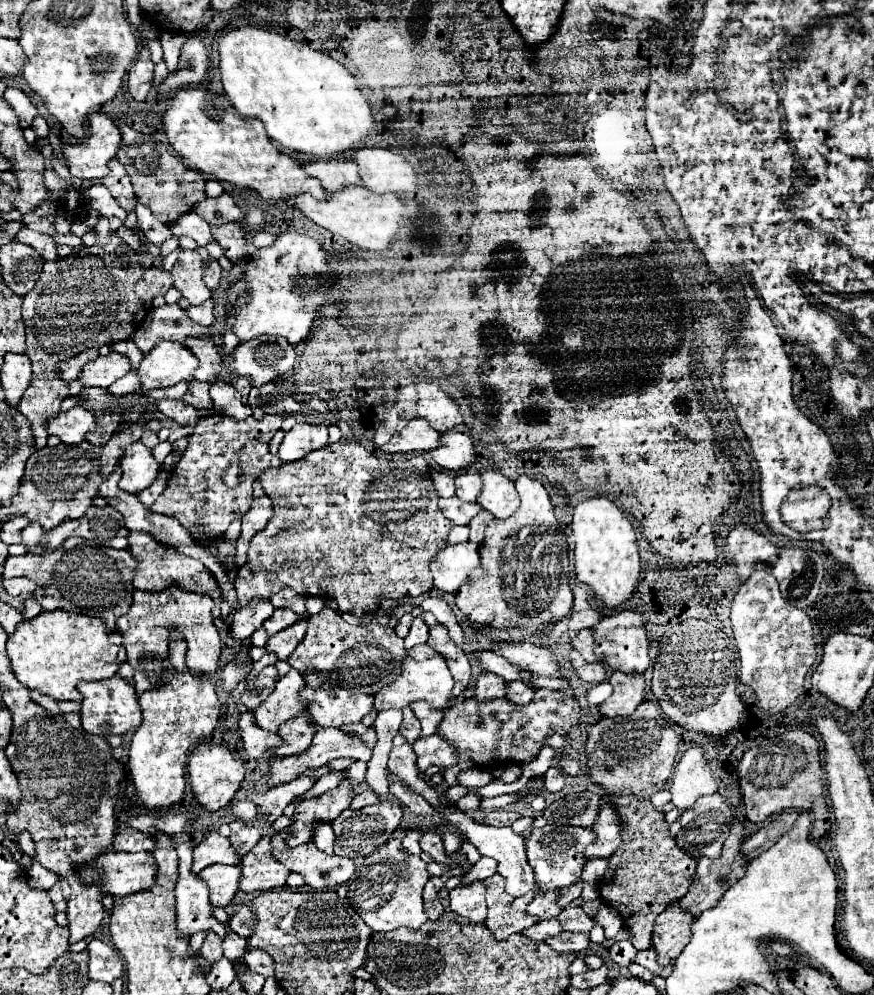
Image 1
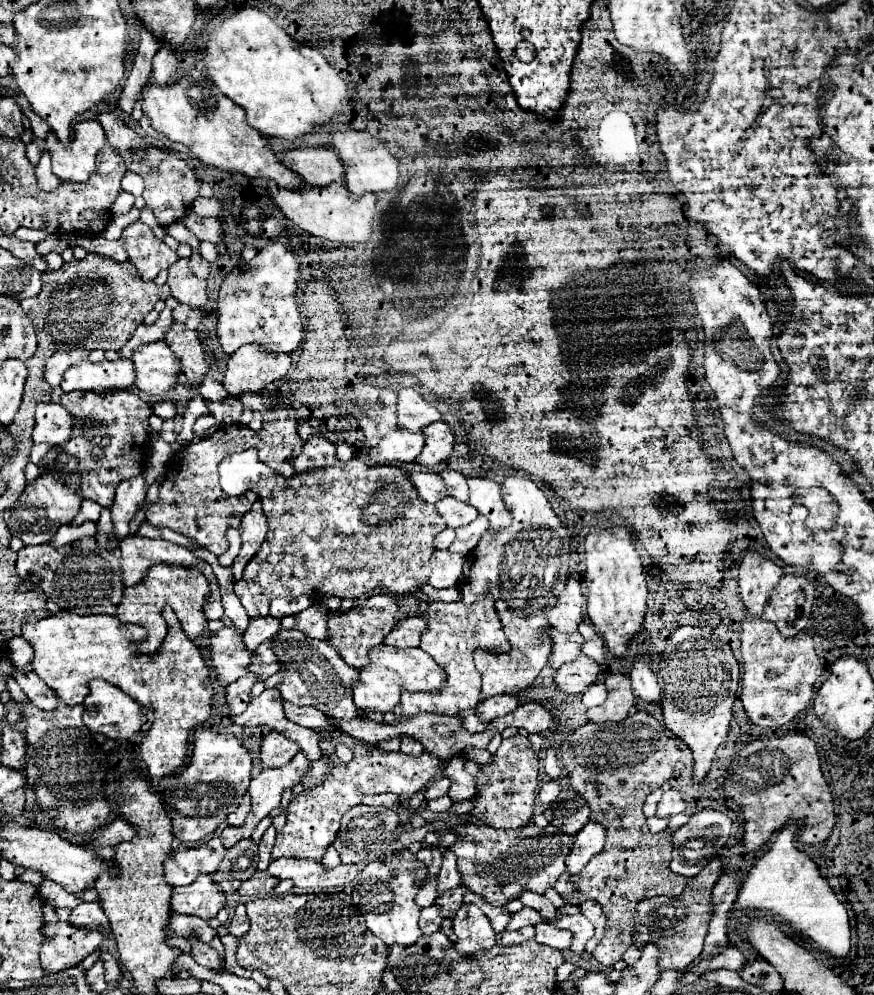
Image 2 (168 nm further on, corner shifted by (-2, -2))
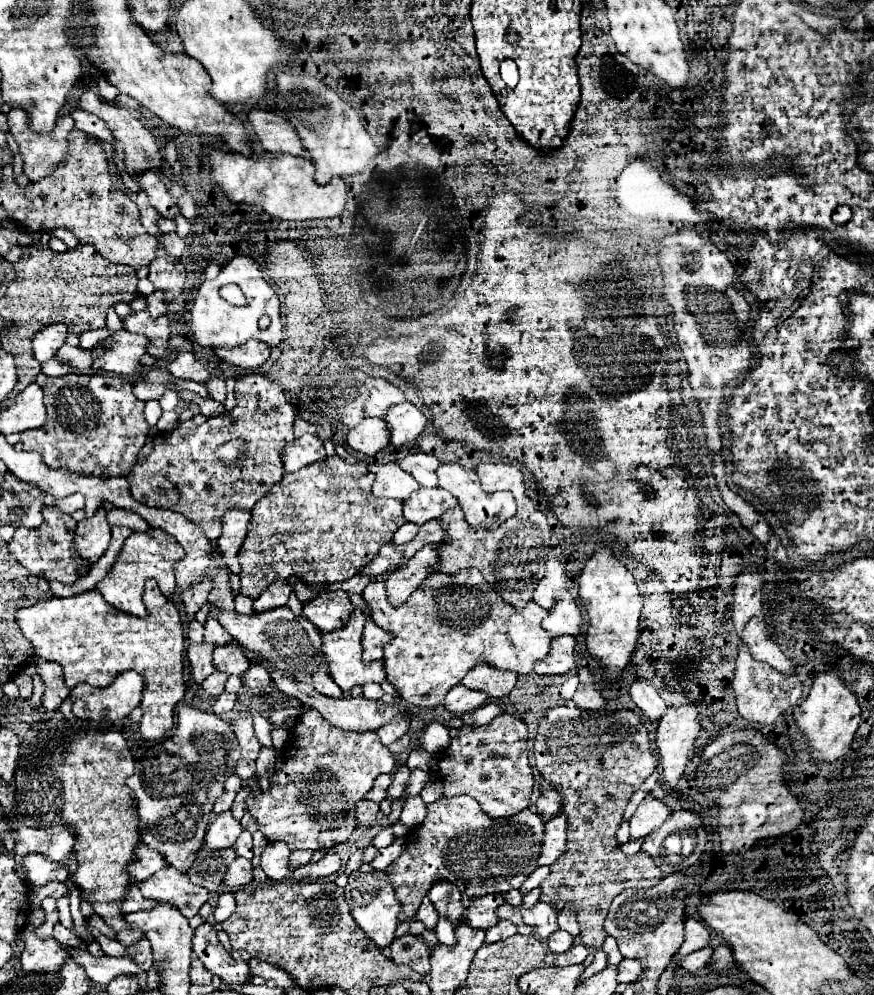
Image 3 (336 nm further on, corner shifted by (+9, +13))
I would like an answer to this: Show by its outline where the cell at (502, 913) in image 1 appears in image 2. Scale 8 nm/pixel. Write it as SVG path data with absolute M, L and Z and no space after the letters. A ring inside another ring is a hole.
M470 891L465 893L463 903L476 905L476 907L490 919L490 925L492 925L492 929L494 929L496 933L502 933L502 931L506 929L506 925L508 925L508 915L510 915L510 913L506 911L506 907L492 907L492 905L488 905L482 897L472 895Z

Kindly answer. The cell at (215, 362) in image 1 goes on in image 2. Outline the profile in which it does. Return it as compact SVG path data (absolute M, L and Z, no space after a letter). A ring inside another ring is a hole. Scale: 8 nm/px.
M174 323L164 335L164 343L168 343L172 353L180 361L180 369L186 375L188 383L196 385L200 383L200 379L206 377L208 361L204 357L204 349L198 341L196 331L184 329L184 325Z

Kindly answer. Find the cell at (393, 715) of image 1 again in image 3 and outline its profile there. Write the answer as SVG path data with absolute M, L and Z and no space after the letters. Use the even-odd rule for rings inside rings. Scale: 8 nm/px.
M477 568L461 570L455 576L443 572L431 574L399 608L389 604L384 580L369 582L363 598L373 608L373 622L395 634L383 648L383 660L387 680L407 706L441 706L447 692L481 660L499 670L529 674L535 662L545 658L551 648L551 636L541 626L547 610L533 600L527 602L523 612L513 610L491 590Z

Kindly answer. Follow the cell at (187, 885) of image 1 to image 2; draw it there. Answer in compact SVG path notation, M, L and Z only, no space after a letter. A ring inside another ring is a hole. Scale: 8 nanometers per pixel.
M190 939L190 943L192 943L192 957L196 963L200 963L208 969L224 969L222 957L210 945L206 945L198 939Z

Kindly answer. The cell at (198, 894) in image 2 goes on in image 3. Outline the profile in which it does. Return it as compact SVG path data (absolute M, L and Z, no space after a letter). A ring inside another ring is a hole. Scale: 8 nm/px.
M171 866L143 880L139 888L145 898L173 902L183 912L185 918L195 916L199 908L209 900L209 892L205 888L191 884L185 872L177 872L177 868Z

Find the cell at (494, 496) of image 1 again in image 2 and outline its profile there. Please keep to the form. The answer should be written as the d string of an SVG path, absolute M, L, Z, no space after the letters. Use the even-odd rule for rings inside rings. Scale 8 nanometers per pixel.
M470 477L468 487L468 503L490 521L492 531L500 531L512 523L512 515L504 507L500 485L496 481L486 477Z

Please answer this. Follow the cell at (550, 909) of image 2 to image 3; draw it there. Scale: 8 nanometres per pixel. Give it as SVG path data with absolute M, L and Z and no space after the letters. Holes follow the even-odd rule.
M537 902L531 908L527 904L521 904L519 912L523 914L525 924L535 926L535 934L543 942L547 940L549 934L553 934L559 928L559 924L557 924L557 910L551 904L547 904L547 902Z

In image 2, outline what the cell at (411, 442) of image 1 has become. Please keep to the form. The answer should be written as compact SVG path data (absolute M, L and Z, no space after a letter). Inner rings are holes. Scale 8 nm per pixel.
M396 429L382 437L382 441L376 447L368 449L372 465L384 465L388 461L400 461L410 463L420 455L424 447L424 435L422 433L408 433L404 429Z

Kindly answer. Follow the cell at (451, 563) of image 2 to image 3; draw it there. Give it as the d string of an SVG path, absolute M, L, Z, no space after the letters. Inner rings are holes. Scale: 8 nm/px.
M425 544L405 566L393 570L387 578L387 596L393 606L401 604L429 574L437 572L439 544Z

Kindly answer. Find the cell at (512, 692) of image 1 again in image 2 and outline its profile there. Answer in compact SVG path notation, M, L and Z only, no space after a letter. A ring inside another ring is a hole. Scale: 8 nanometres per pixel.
M498 695L498 697L488 697L476 703L474 711L482 723L490 723L496 717L504 717L512 713L518 707L518 697L512 695Z

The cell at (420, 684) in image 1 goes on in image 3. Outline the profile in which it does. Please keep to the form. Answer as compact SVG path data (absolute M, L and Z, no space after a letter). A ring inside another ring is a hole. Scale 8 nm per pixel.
M354 608L350 619L345 626L345 630L335 630L323 634L323 654L327 656L329 662L329 674L337 682L337 686L347 694L355 684L367 684L367 682L377 682L381 684L385 680L385 668L381 660L375 660L373 664L365 664L361 654L363 654L362 632L365 625L365 617L360 609Z

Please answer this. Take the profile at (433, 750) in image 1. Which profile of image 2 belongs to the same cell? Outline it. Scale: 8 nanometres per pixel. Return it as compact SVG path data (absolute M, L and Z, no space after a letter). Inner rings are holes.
M328 733L320 737L322 757L330 759L330 771L324 775L324 781L314 789L304 789L296 795L286 809L286 825L276 835L276 845L272 849L272 859L278 857L298 857L320 861L326 849L334 843L336 833L340 831L340 819L346 811L362 803L364 795L378 795L378 793L396 793L396 795L414 795L418 793L430 779L442 773L442 763L432 759L430 755L404 755L404 753L386 753L374 745L362 743L352 739L344 733ZM336 745L348 745L352 749L352 759L342 761L336 755Z

